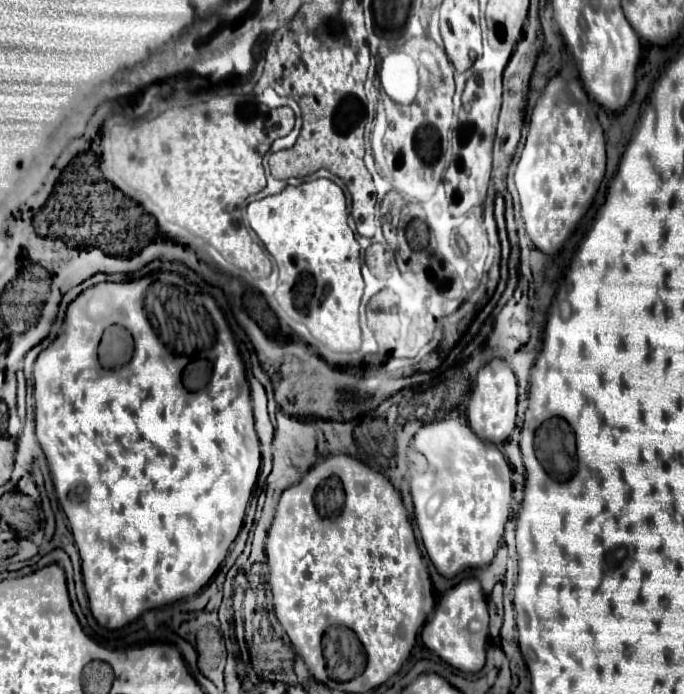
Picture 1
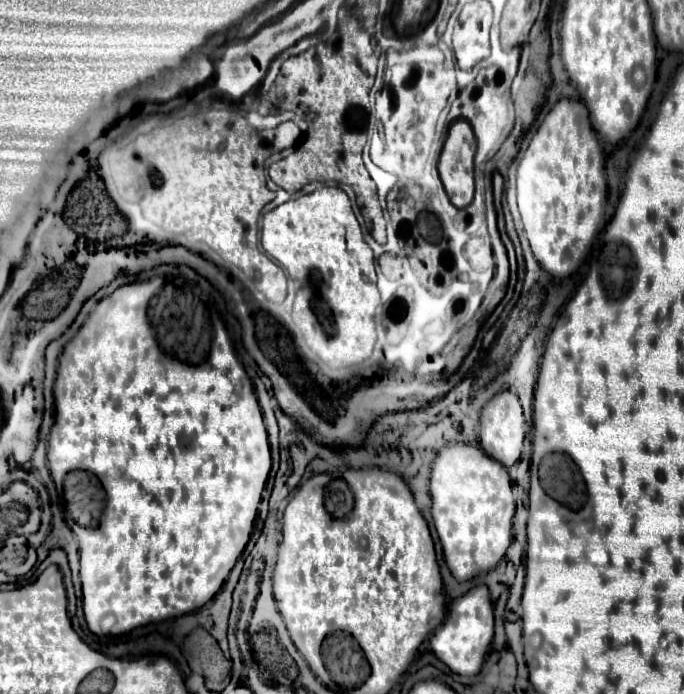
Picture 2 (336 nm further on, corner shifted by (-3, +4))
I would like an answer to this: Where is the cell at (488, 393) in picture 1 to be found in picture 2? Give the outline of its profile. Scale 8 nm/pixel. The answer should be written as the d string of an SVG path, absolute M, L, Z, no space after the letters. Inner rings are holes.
M502 390L500 394L492 396L480 412L480 446L482 446L482 450L490 458L498 460L500 464L512 466L520 458L520 452L522 452L522 442L524 442L524 434L526 434L524 424L526 422L522 416L522 406L514 392Z

